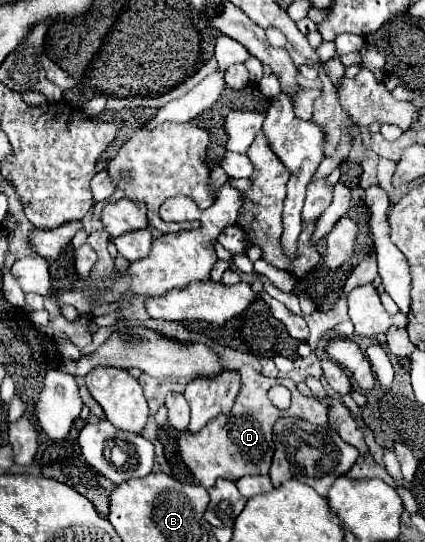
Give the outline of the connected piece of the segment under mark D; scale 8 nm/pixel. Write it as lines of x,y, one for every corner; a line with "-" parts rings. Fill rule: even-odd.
251,366
239,368
241,376
241,390
239,396
235,398
235,404
229,414
219,414
215,422
209,422
205,428
201,428
199,434
181,434
179,436
179,452
187,468
193,472
193,476
205,486
211,488
217,478
225,478
231,482
237,482
243,476
253,476
253,474
267,474
271,468
273,460
273,426
279,418
291,416
291,418
301,418
307,420
315,426
323,426
323,430
329,430
327,422
327,408
315,400
299,394
295,388
295,382
289,378
267,378
253,370
-
275,384
283,384
291,390
291,408
289,410
279,410
275,408
269,398
267,390

